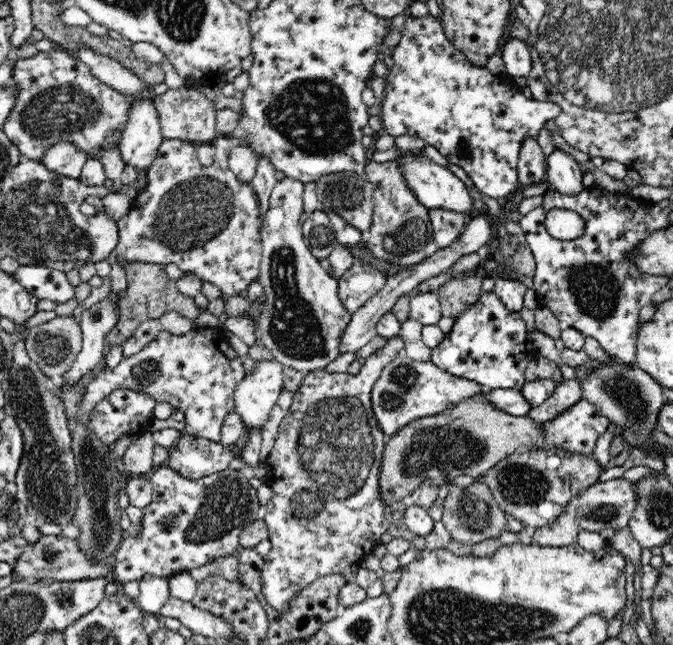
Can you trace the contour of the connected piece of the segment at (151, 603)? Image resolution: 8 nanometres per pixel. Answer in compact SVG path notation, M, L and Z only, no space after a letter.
M146 574L138 580L140 594L136 603L143 611L158 615L160 608L171 597L168 579Z

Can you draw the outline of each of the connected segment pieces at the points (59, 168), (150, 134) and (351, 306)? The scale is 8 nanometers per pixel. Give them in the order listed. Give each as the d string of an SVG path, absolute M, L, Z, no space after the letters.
M57 142L40 160L56 175L78 179L87 161L86 153L70 142Z
M150 95L132 100L128 122L118 146L124 166L135 168L138 176L147 172L164 139Z
M350 266L337 279L336 294L348 313L354 314L368 302L384 285L386 276L372 266Z

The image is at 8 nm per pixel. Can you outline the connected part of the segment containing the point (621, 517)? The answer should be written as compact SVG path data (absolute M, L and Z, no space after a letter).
M621 476L618 478L596 482L585 491L573 497L564 512L551 526L531 530L533 542L540 546L570 546L576 543L576 536L582 530L599 532L613 529L615 532L629 526L637 505L637 483Z

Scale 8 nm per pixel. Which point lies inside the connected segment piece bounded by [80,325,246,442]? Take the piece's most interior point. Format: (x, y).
(196, 373)

